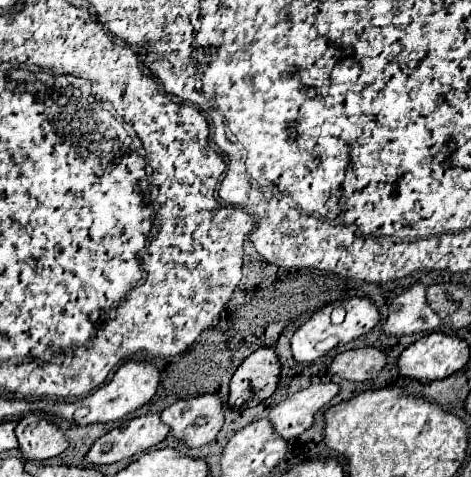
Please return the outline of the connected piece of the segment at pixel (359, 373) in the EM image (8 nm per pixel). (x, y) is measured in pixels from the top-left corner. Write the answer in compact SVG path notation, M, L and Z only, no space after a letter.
M361 347L337 355L329 367L329 375L349 379L349 381L367 381L375 379L387 365L387 355L377 347Z

